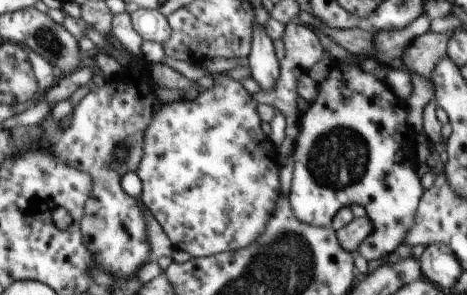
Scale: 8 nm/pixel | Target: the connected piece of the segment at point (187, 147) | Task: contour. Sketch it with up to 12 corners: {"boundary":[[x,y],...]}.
{"boundary":[[240,81],[164,104],[140,199],[173,249],[254,244],[280,153]]}

